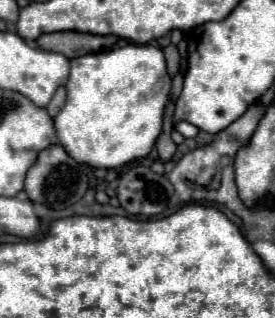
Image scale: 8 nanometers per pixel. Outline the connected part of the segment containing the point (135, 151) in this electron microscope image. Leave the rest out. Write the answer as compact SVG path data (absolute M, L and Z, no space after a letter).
M129 43L113 51L75 57L71 59L71 75L65 89L67 101L55 117L55 129L57 139L69 157L93 169L113 169L149 155L161 133L163 109L171 91L171 79L165 69L163 51L159 47Z

